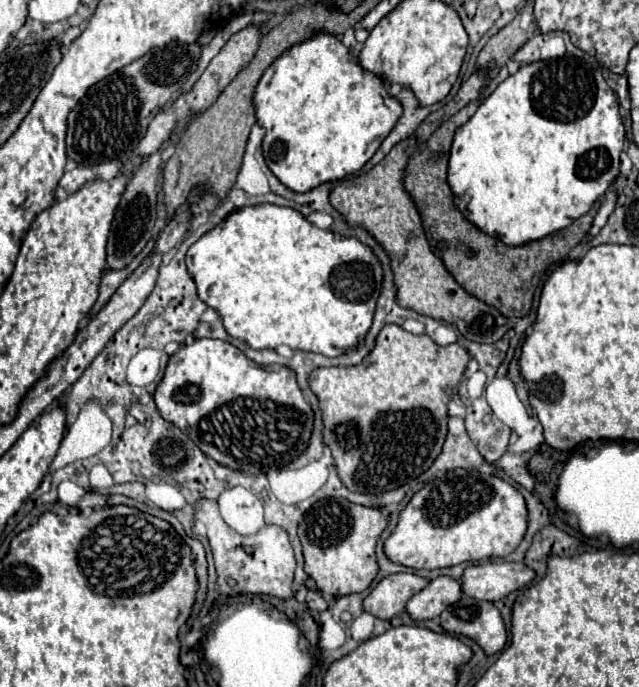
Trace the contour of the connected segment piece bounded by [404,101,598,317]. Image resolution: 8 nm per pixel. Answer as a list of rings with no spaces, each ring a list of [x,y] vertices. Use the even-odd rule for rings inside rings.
[[[472,101],[464,109],[460,109],[456,115],[446,119],[432,133],[432,137],[428,141],[424,141],[410,155],[408,165],[404,169],[404,187],[410,193],[416,209],[422,217],[422,227],[426,231],[426,239],[428,239],[432,251],[442,259],[448,273],[454,279],[458,277],[458,285],[462,285],[476,299],[496,307],[504,317],[524,317],[530,311],[532,295],[534,295],[534,289],[540,281],[544,267],[550,265],[552,261],[566,259],[568,253],[580,241],[584,241],[598,207],[594,205],[584,217],[576,219],[570,227],[556,233],[554,239],[552,239],[552,235],[548,235],[544,241],[534,241],[534,243],[524,245],[522,261],[518,257],[520,253],[516,253],[514,257],[502,257],[496,249],[498,239],[484,235],[478,227],[474,227],[470,221],[466,221],[464,215],[456,209],[456,205],[452,201],[450,185],[446,183],[446,169],[448,169],[448,157],[450,157],[450,145],[452,145],[454,131],[472,117],[472,113],[478,109],[478,105],[480,105],[480,101]],[[536,259],[538,259],[538,263],[536,263]]]

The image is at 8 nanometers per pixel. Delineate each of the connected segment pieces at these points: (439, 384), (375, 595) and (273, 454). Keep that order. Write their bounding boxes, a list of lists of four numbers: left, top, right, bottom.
[[308,323,470,493],[364,573,428,619],[154,339,314,475]]

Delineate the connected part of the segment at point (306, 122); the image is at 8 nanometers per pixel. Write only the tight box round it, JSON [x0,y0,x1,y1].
[254,31,402,193]

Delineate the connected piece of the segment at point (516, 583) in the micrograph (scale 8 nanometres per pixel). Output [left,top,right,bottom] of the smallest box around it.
[462,563,534,601]

